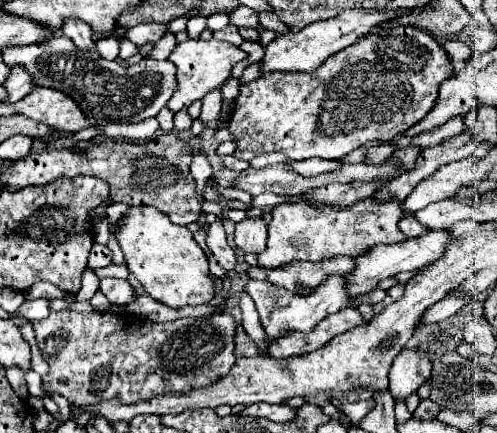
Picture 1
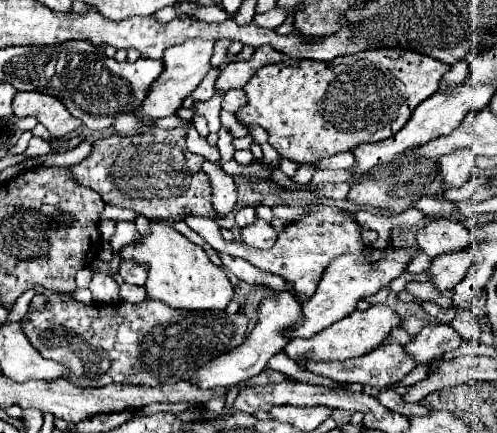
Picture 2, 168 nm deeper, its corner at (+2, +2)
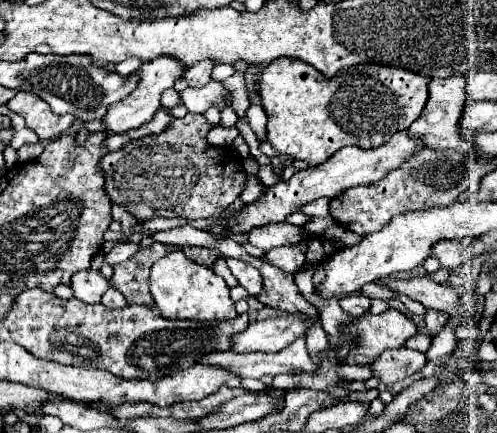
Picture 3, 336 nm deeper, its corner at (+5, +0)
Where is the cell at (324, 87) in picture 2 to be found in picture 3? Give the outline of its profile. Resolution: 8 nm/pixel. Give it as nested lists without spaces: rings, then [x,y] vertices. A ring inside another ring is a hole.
[[[288,57],[276,59],[266,65],[258,79],[262,105],[268,115],[268,141],[280,155],[290,155],[292,159],[306,161],[312,167],[328,161],[340,147],[346,145],[356,145],[364,149],[380,147],[390,139],[392,133],[408,129],[420,117],[426,105],[428,83],[430,77],[374,63],[344,69],[336,77],[328,79],[304,61]]]

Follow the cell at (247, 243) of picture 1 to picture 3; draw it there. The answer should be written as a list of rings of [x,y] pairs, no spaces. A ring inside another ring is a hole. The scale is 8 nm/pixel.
[[[270,223],[264,227],[256,227],[248,233],[248,243],[254,247],[260,247],[264,251],[270,251],[274,247],[284,247],[292,243],[300,243],[304,237],[304,231],[290,223]]]

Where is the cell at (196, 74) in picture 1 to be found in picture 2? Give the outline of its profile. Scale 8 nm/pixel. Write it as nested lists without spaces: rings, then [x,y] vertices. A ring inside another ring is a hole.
[[[189,39],[181,45],[169,47],[163,55],[165,71],[153,83],[153,87],[151,87],[147,99],[143,101],[143,105],[139,109],[135,109],[135,115],[137,117],[153,117],[153,119],[173,115],[181,107],[181,101],[187,99],[197,89],[197,85],[203,81],[203,77],[211,71],[213,47],[215,47],[215,41],[205,41],[205,39]]]

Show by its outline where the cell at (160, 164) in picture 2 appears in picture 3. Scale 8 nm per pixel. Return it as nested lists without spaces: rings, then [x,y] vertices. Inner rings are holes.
[[[188,113],[184,119],[174,119],[162,133],[108,153],[102,159],[102,169],[106,173],[106,193],[112,203],[124,205],[136,219],[220,217],[226,207],[240,197],[248,175],[238,153],[230,147],[208,143],[206,135],[210,129],[212,125],[204,115]]]

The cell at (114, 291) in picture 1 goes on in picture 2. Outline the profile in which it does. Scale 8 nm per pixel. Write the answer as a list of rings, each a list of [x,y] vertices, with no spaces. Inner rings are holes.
[[[93,275],[89,289],[93,293],[95,303],[101,305],[115,305],[119,301],[119,285],[109,275]]]

